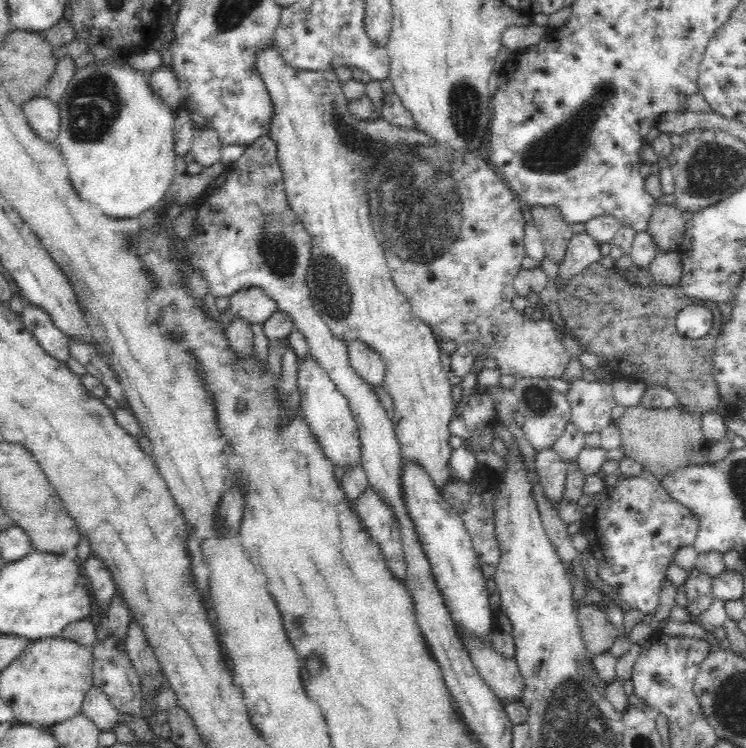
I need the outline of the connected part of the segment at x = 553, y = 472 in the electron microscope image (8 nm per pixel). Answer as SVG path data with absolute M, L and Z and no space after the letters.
M544 448L536 453L535 467L544 496L550 500L553 507L558 502L563 503L567 462L564 462L553 448Z

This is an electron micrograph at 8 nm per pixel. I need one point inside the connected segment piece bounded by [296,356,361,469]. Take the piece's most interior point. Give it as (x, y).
(326, 411)

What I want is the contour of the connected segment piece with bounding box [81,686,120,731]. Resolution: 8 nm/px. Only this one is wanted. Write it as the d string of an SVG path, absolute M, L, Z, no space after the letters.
M93 686L84 696L81 712L92 719L100 729L110 731L118 722L118 712L110 703L108 696L98 687Z

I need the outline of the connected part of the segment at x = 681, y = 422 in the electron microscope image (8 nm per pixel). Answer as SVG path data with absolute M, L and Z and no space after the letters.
M639 404L626 407L616 424L624 456L640 461L644 470L650 471L659 480L677 468L709 461L711 442L704 436L701 415L686 411L679 405L668 409L644 408Z

